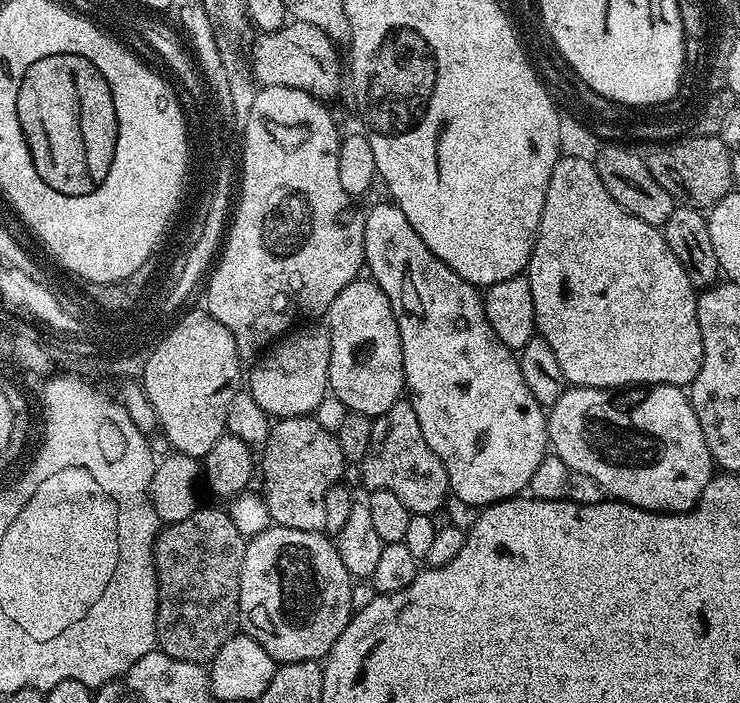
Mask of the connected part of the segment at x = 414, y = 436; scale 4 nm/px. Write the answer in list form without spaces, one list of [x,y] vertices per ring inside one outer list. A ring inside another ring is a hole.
[[[404,398],[372,420],[370,446],[358,471],[364,479],[365,489],[374,492],[390,490],[390,494],[398,494],[413,514],[429,514],[443,509],[444,500],[450,495],[446,470],[434,450],[426,446],[422,426],[418,426],[418,414],[414,414],[411,403]]]

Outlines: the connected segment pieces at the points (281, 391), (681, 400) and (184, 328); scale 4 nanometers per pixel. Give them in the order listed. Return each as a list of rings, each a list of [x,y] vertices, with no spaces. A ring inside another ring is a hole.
[[[320,327],[295,332],[280,342],[285,344],[277,343],[267,353],[269,356],[246,376],[247,391],[254,398],[254,402],[258,402],[262,411],[272,418],[307,416],[315,413],[317,411],[315,408],[324,400],[324,392],[326,396],[329,391],[328,363],[332,347],[327,331]]]
[[[654,384],[645,392],[648,393],[641,398],[640,404],[634,405],[633,408],[623,408],[622,405],[615,404],[612,401],[613,393],[603,388],[565,387],[562,398],[558,398],[558,402],[550,405],[550,411],[547,413],[548,442],[551,451],[558,458],[562,458],[562,462],[566,462],[566,466],[572,472],[590,474],[590,478],[597,480],[598,486],[602,486],[609,497],[624,500],[628,504],[633,504],[639,508],[645,508],[648,512],[688,512],[696,505],[702,490],[706,490],[706,486],[711,482],[714,475],[714,461],[710,450],[706,446],[702,426],[698,426],[698,414],[694,414],[689,393],[683,387],[674,384]]]
[[[204,310],[188,311],[184,324],[161,344],[160,351],[156,352],[155,356],[146,360],[142,387],[156,411],[159,431],[164,431],[165,438],[173,444],[171,447],[177,453],[202,458],[212,449],[214,442],[218,442],[221,436],[225,435],[228,411],[242,384],[240,364],[242,357],[236,352],[236,343],[230,330],[226,330],[222,322],[218,322]]]

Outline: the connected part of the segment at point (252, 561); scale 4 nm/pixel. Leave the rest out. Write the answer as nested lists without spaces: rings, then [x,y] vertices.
[[[279,526],[261,528],[264,529],[261,532],[259,529],[244,546],[238,594],[239,631],[254,638],[254,642],[258,642],[258,646],[262,646],[262,650],[266,650],[277,665],[303,660],[323,661],[354,615],[354,577],[348,573],[346,566],[342,566],[335,543],[324,532],[290,530]]]

